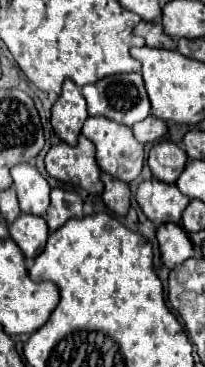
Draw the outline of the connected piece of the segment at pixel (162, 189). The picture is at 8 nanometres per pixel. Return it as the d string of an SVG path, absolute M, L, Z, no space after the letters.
M155 178L141 182L135 198L143 214L157 226L163 222L179 222L189 204L189 198L183 196L175 184L165 184Z

